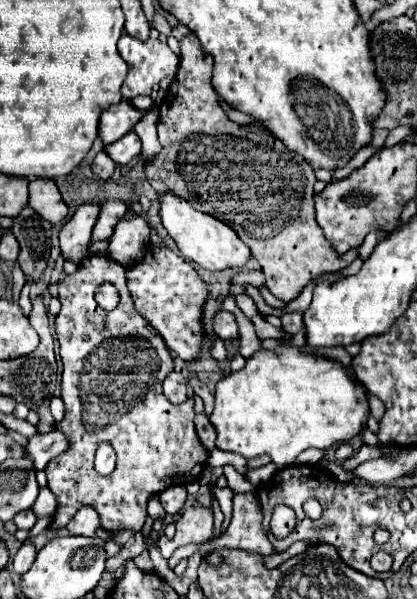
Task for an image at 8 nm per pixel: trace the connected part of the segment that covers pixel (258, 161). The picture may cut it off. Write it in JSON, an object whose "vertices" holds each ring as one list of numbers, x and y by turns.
{"vertices":[[194,33,184,35,180,39,180,65,176,81,166,91,164,103,160,107,158,137,162,143,162,151,154,159,154,163,146,167,146,177,158,193,174,191,174,195,180,195,182,199,192,203,196,211,214,215,216,219,232,227,262,265,268,291,282,301,292,301,300,295,300,291,310,283,312,277,348,267,358,257,358,249,352,249,350,257,342,257,332,249,332,245,320,231,320,225,316,223,314,169,300,155,288,151,282,143,278,143,262,127,254,126,246,133,238,133,244,129,232,123,218,105,218,95,210,85,210,75,212,57,200,47,200,41]]}

